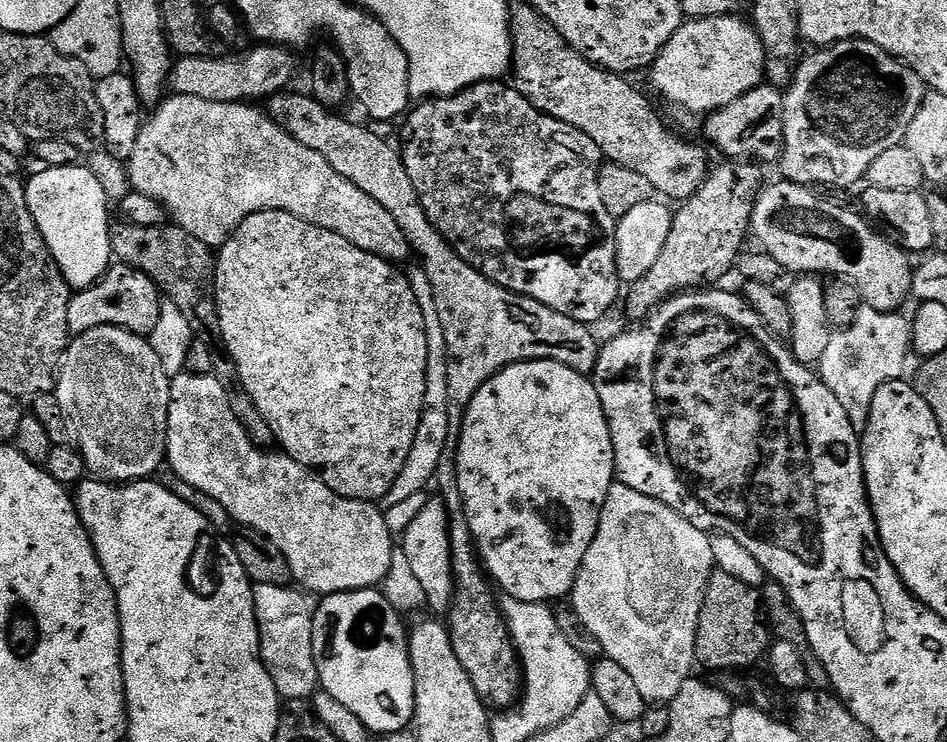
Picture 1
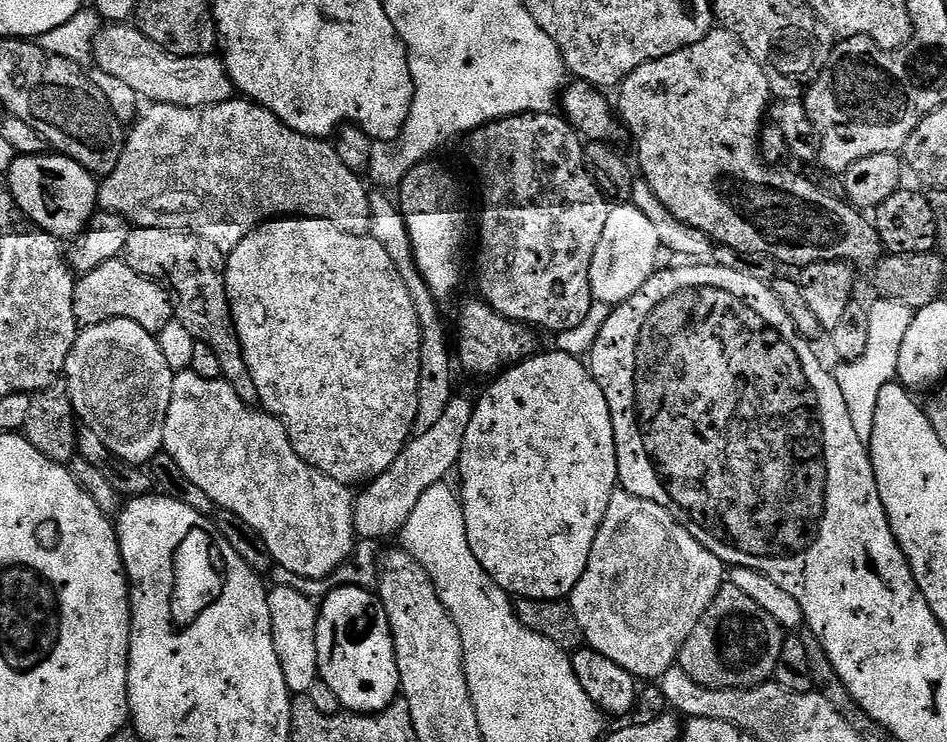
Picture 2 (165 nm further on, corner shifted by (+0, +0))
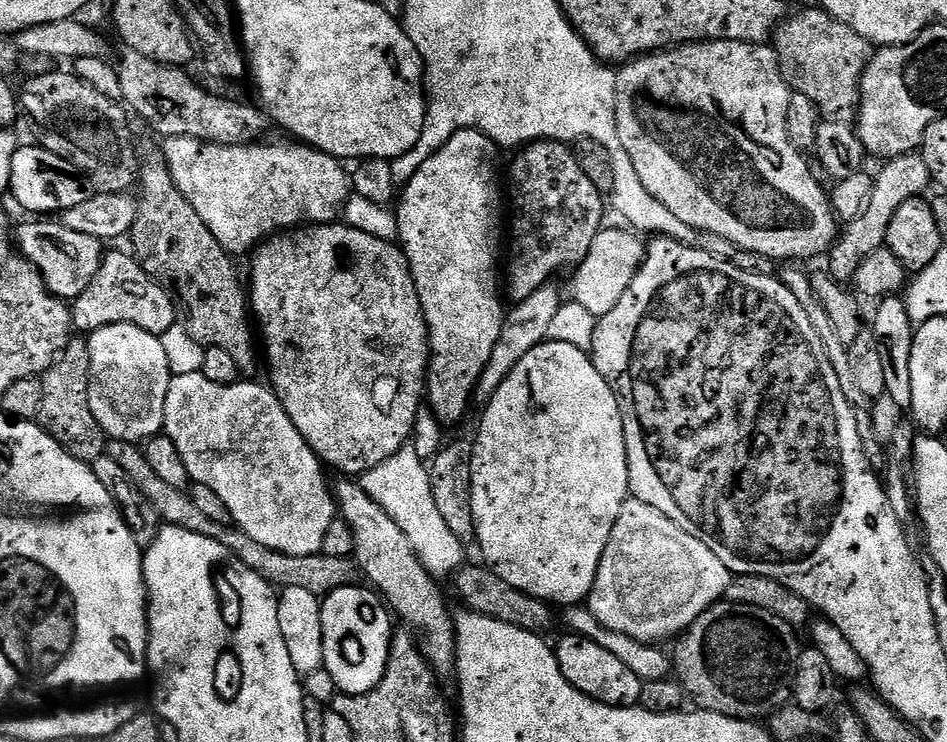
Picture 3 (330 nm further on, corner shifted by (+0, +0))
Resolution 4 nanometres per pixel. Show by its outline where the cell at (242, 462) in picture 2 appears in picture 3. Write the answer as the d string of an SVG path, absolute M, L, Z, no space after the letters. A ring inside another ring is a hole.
M203 372L173 376L166 394L163 435L169 436L174 442L174 446L178 446L178 454L182 454L182 462L186 462L189 477L197 484L210 486L210 490L214 490L214 494L218 494L218 498L222 498L222 502L226 502L226 510L231 523L241 532L250 534L250 538L254 538L254 542L262 542L262 546L270 546L270 550L278 550L282 554L309 556L315 552L323 553L326 530L330 530L330 526L338 518L336 497L330 484L328 488L328 480L324 477L325 465L315 450L306 442L306 438L302 438L302 434L298 434L294 422L290 422L290 414L286 414L282 402L276 397L271 387L264 385L263 388L260 384L252 383L256 382L237 382L235 384L210 382L210 378L206 378Z

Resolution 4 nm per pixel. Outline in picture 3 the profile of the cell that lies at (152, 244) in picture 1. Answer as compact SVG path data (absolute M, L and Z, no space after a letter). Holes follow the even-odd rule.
M159 147L143 149L142 167L138 172L138 200L136 205L136 217L132 223L130 241L131 251L134 253L138 263L155 280L160 281L172 294L173 300L178 305L178 320L184 328L198 341L199 344L211 346L220 344L222 350L227 350L238 362L238 370L241 377L252 378L256 372L256 352L258 356L258 344L252 341L254 336L254 324L250 319L250 304L246 299L246 288L240 285L236 277L236 268L232 265L233 257L210 234L206 222L198 218L194 206L186 200L182 190L178 188Z

